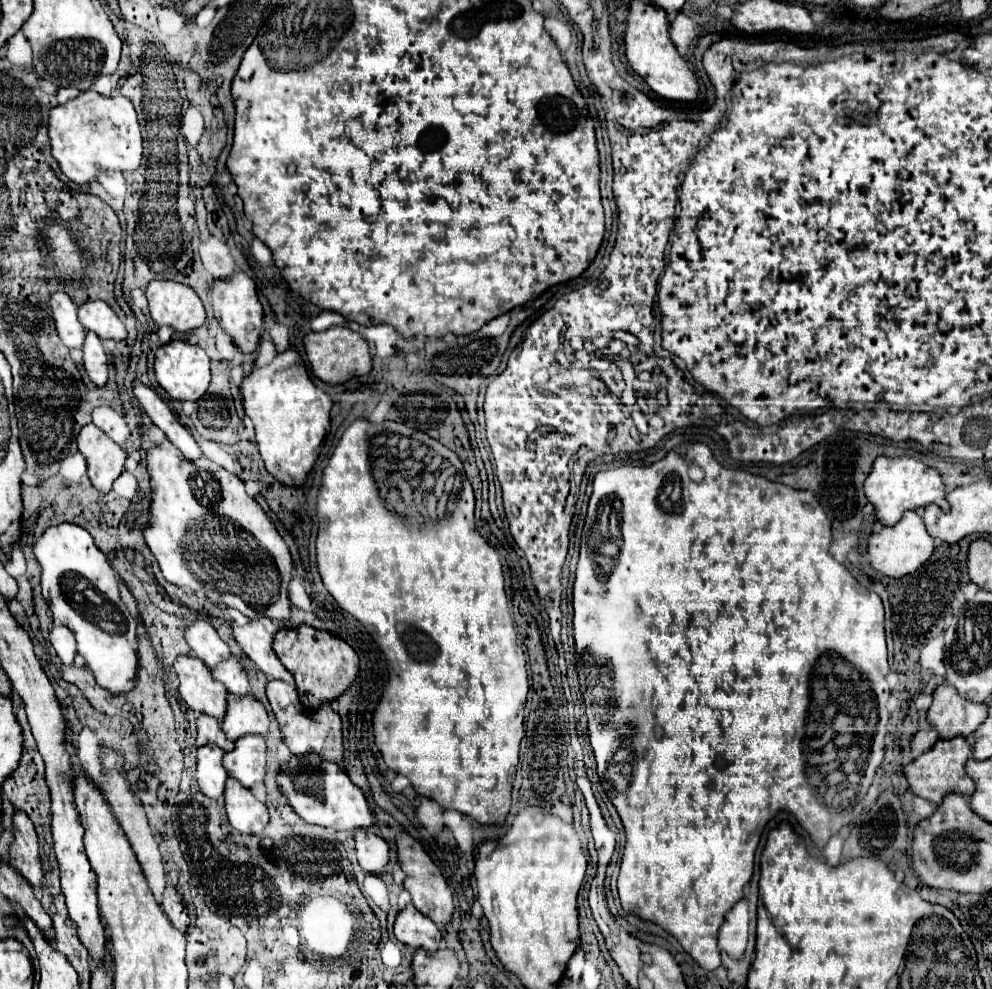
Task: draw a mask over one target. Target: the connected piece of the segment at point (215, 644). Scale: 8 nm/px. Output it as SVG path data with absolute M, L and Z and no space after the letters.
M195 621L187 625L185 639L193 651L195 657L199 657L209 669L219 665L221 661L227 661L231 657L231 651L225 641L217 635L213 625L209 621Z

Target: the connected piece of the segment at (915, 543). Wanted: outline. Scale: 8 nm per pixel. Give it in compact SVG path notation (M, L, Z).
M905 511L901 521L897 521L893 527L883 527L879 533L873 533L869 537L871 567L887 577L903 577L915 573L923 563L929 561L933 551L935 551L935 539L927 533L919 511Z

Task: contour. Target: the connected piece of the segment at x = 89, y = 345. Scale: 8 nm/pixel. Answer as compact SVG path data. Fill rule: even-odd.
M87 331L87 339L85 339L85 345L83 345L83 367L89 375L89 379L97 387L103 387L107 383L107 379L109 379L109 359L107 359L107 353L105 353L101 339L93 331Z

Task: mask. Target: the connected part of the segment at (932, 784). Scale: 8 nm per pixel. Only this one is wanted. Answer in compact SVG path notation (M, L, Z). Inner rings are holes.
M955 737L955 739L939 739L933 749L917 757L905 767L905 775L909 781L909 787L913 789L915 795L929 799L933 803L941 803L945 795L949 793L961 793L961 795L973 795L973 779L965 773L965 763L973 755L973 747L967 743L965 737Z

